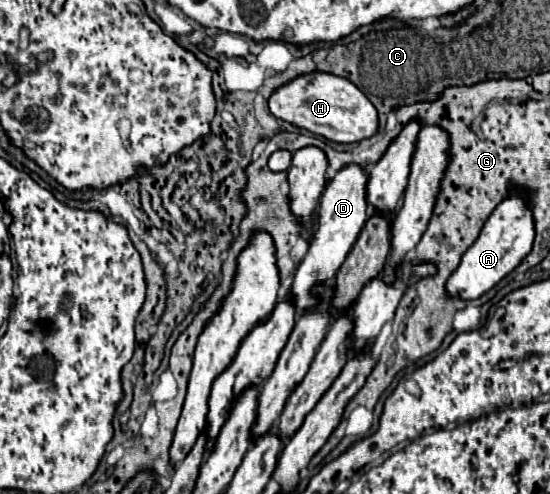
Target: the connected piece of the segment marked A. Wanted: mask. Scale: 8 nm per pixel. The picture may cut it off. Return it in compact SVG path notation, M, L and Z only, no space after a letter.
M508 194L508 198L494 210L482 228L478 240L466 250L460 266L446 282L446 294L460 300L476 300L488 290L492 290L506 274L510 274L532 250L534 242L534 220L530 218L530 208L518 194Z

